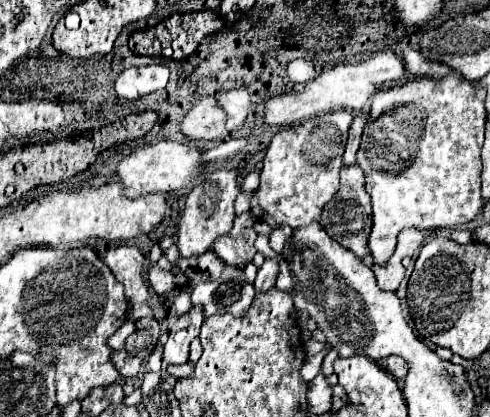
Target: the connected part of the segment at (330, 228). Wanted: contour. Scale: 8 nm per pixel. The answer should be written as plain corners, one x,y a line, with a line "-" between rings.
344,166
340,170
340,190
334,194
334,198
322,210
322,218
320,218
322,228
338,244
352,250
360,258
364,258
368,254
366,242
368,242
368,234
370,234
370,228
372,228
370,212
372,212
372,208
370,208
370,198
364,192
364,174
362,174
362,170
358,166

